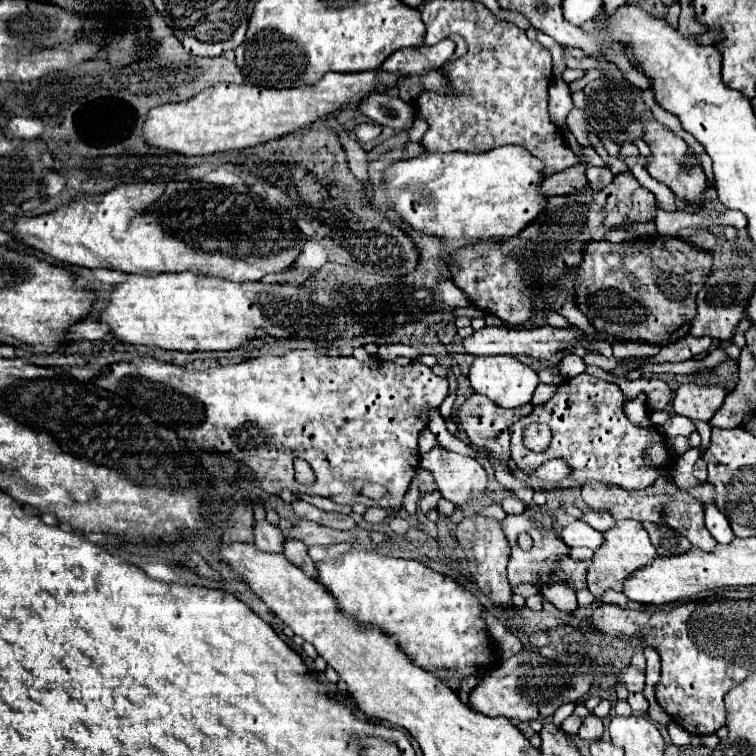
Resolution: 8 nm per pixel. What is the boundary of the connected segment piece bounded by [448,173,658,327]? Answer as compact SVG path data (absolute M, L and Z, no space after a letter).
M622 173L600 191L584 187L578 193L550 197L544 211L510 239L480 241L452 251L448 269L454 285L464 291L476 309L504 319L506 325L520 327L528 323L536 311L532 295L528 293L532 285L540 285L544 279L560 279L568 269L582 263L584 245L594 239L604 239L612 229L652 221L656 211L654 195L644 189L632 173Z

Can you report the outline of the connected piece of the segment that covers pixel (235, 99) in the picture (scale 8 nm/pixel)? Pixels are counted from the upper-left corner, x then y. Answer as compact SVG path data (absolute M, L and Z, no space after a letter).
M376 69L362 73L326 73L318 83L294 89L266 89L250 83L218 83L200 91L188 101L152 107L146 115L142 137L150 147L160 147L186 157L238 151L278 139L284 133L300 131L302 127L324 119L336 109L352 107L354 101L372 91L386 91L388 85L396 85L398 77L400 75L390 75L382 69Z

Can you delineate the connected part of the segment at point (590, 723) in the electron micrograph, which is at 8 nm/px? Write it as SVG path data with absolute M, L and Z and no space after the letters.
M590 713L590 715L584 719L584 723L582 723L580 731L578 731L578 737L596 741L596 739L602 737L602 731L604 731L604 727L602 727L602 719L596 717L594 713Z

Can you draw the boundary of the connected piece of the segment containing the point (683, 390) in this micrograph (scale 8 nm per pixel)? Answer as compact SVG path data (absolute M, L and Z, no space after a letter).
M684 383L674 395L674 411L688 419L710 421L712 415L722 407L726 389L720 385L696 385Z

